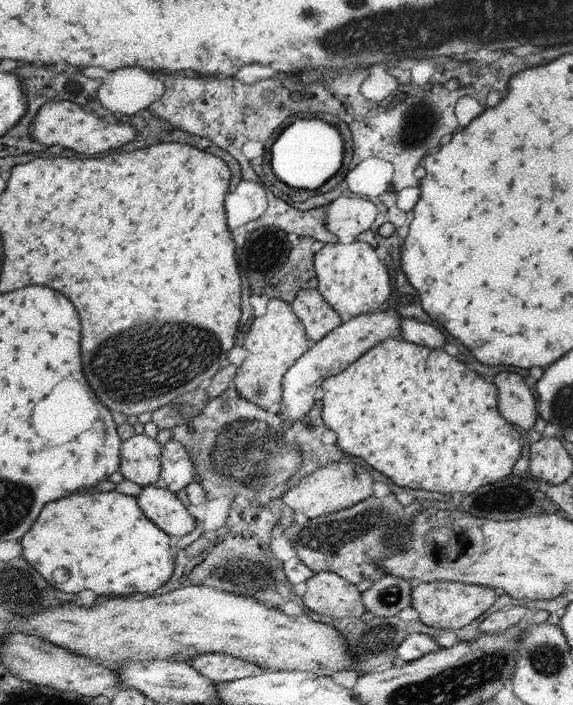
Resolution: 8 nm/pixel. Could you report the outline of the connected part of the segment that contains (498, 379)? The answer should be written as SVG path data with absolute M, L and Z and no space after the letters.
M511 372L497 374L493 382L497 388L497 410L503 420L521 430L533 428L539 412L535 410L533 396L527 390L525 382Z

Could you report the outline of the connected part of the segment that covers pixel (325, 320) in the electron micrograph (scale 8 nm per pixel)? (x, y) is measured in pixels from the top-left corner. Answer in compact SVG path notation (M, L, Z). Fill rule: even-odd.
M301 290L289 304L293 314L299 318L309 346L319 342L327 332L341 326L341 316L323 300L319 290Z

